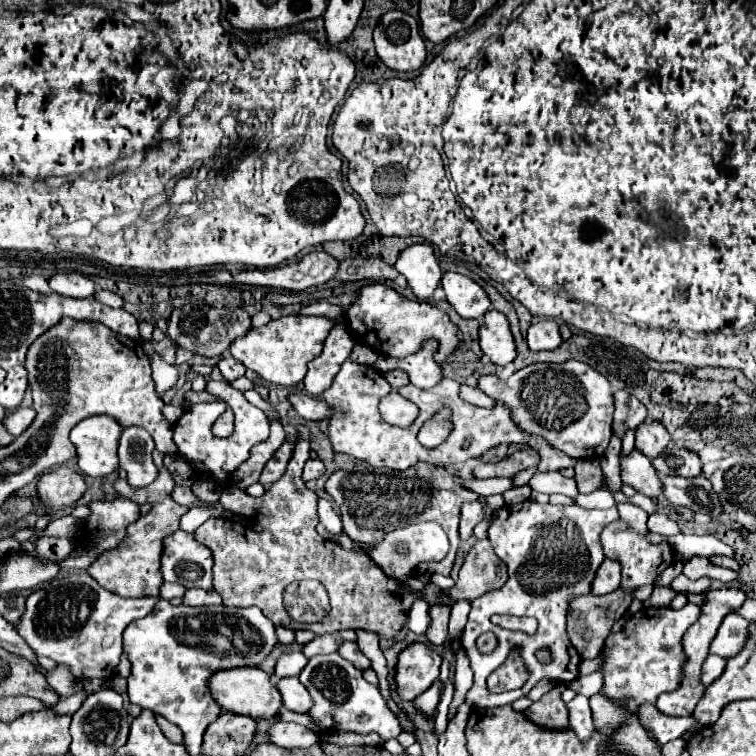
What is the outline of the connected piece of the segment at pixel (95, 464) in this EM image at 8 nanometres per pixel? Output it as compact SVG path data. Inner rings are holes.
M91 416L81 420L73 430L71 430L71 442L77 448L77 466L81 472L89 474L91 478L105 478L113 472L119 470L119 456L117 456L117 446L119 446L119 436L121 428L115 418L111 416Z

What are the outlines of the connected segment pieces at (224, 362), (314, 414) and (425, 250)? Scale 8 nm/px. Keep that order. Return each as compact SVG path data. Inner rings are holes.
M225 354L225 356L217 362L217 368L221 370L221 374L223 374L223 378L225 378L227 382L231 382L231 380L235 380L235 378L241 378L241 376L245 374L245 366L239 364L239 360L235 360L231 354Z
M291 392L287 396L287 400L297 410L297 414L305 420L321 420L321 418L329 416L329 406L323 400L317 400L303 392Z
M431 244L407 246L399 254L395 268L397 268L397 272L401 272L407 278L413 294L419 300L431 298L433 290L439 286L439 280L443 276Z

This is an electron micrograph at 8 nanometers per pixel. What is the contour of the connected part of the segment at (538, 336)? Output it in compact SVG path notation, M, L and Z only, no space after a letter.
M541 320L527 330L527 346L533 352L539 350L553 350L557 348L563 340L559 336L559 324L555 320Z

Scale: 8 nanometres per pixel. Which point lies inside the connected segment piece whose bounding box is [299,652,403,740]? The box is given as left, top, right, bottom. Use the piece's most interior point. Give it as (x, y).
(342, 699)

